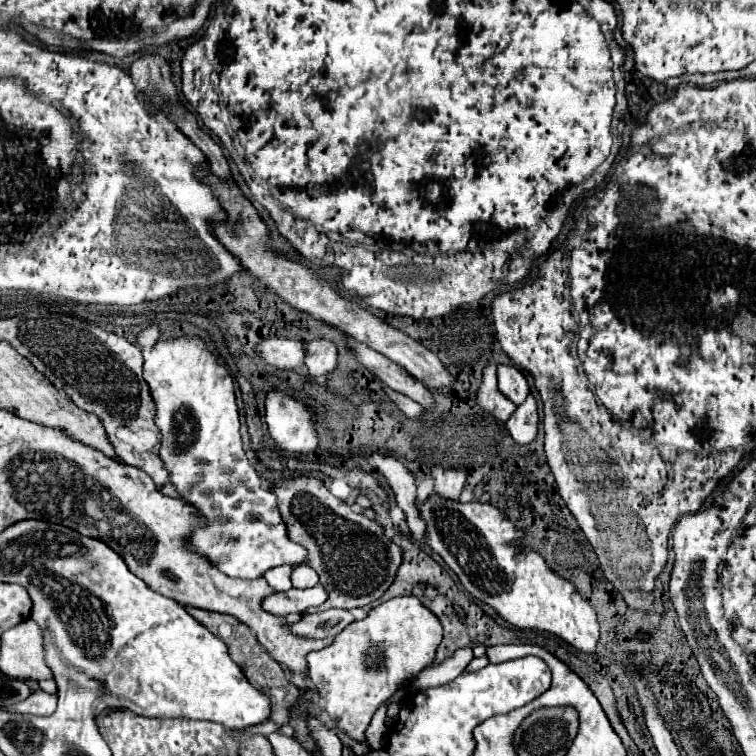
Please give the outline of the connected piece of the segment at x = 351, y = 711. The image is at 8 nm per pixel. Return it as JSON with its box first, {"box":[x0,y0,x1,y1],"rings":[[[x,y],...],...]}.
{"box":[306,596,442,742],"rings":[[[414,596],[392,598],[372,608],[364,620],[346,626],[328,648],[310,652],[306,656],[308,676],[320,698],[326,700],[324,710],[338,718],[338,730],[364,742],[364,730],[378,706],[434,662],[440,642],[442,624],[434,612]]]}

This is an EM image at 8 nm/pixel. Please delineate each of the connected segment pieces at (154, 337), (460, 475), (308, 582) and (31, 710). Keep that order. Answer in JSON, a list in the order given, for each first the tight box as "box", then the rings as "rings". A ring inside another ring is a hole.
[{"box":[136,324,160,348],"rings":[[[150,324],[148,328],[144,328],[142,332],[138,332],[136,336],[136,344],[142,346],[142,348],[152,348],[160,338],[160,328],[158,324]]]},{"box":[432,466,466,500],"rings":[[[432,466],[432,476],[436,480],[434,492],[444,498],[458,500],[464,484],[466,484],[466,472],[462,470],[446,470],[442,466]]]},{"box":[292,564,318,588],"rings":[[[302,564],[294,570],[292,584],[294,584],[294,588],[312,588],[312,586],[318,584],[318,574],[316,574],[314,568]]]},{"box":[4,692,57,716],"rings":[[[34,692],[28,700],[8,706],[4,708],[6,712],[14,712],[14,714],[32,714],[32,716],[49,716],[54,713],[57,707],[57,695],[48,694],[48,692]]]}]

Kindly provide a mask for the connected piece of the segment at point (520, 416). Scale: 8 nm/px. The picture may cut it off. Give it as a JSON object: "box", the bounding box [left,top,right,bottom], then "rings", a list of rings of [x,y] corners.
{"box":[506,394,538,446],"rings":[[[532,394],[526,398],[524,404],[520,404],[516,408],[516,412],[506,422],[506,428],[516,444],[524,446],[536,438],[536,434],[538,434],[538,408],[536,408],[536,400]]]}

